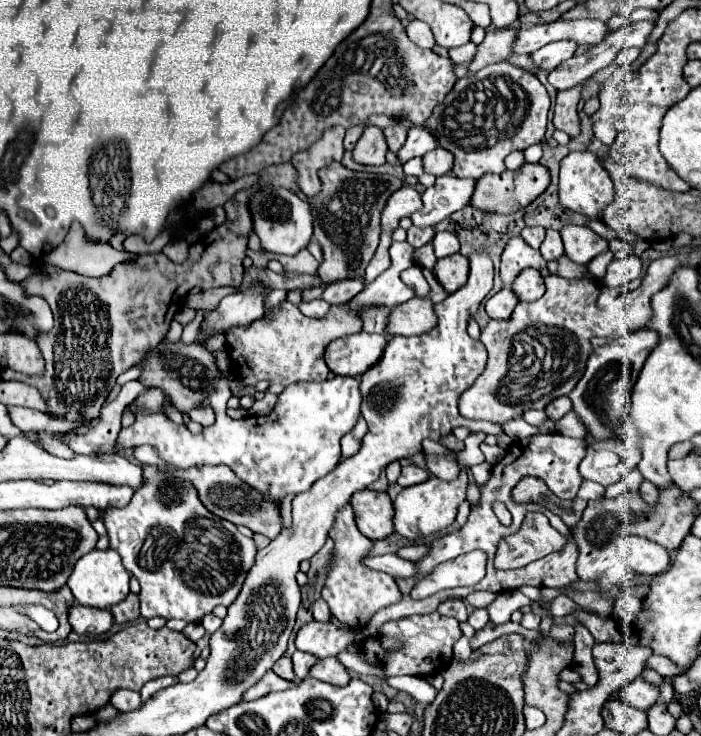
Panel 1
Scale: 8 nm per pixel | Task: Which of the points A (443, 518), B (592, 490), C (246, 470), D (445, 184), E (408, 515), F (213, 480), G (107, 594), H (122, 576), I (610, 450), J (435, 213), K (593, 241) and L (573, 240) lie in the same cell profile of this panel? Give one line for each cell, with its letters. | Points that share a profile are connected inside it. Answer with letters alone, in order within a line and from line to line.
A E
B
C
D J
F
G H
I
K L

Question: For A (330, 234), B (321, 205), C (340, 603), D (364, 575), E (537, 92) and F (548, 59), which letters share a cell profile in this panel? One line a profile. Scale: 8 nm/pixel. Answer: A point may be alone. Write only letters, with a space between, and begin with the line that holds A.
A B
C D
E
F

